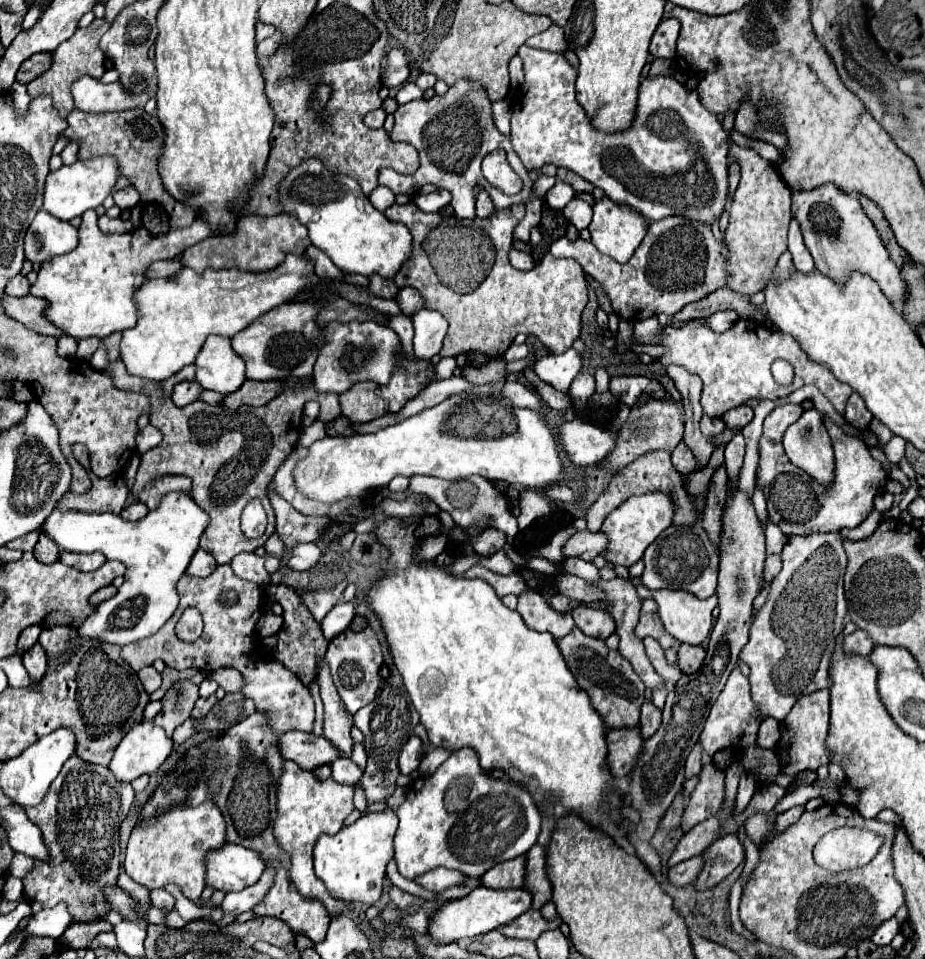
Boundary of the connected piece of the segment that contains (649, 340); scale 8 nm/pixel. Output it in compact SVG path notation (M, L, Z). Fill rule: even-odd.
M648 318L648 320L638 320L634 324L634 340L642 346L648 346L648 344L662 346L664 354L658 360L664 366L676 364L676 366L686 368L688 372L696 372L700 376L700 380L704 382L702 400L700 400L702 410L704 410L704 414L708 414L712 418L722 416L730 408L742 406L744 402L748 402L752 398L762 398L762 400L786 398L794 390L808 386L808 384L816 386L832 402L834 410L840 416L844 416L846 402L852 394L852 388L838 382L826 370L826 366L814 366L814 362L810 362L806 358L806 354L802 354L802 350L798 350L798 344L794 342L794 338L790 338L790 334L778 334L776 330L770 330L764 324L758 324L752 320L740 318L720 336L702 318L690 320L682 326L676 326L676 324L662 326L658 322L658 318ZM694 342L698 348L694 346ZM712 350L714 350L714 354L712 354ZM778 358L788 360L794 366L796 378L794 378L792 386L778 386L774 382L770 366Z

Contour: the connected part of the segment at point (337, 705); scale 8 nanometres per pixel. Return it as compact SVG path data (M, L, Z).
M326 660L320 662L320 672L318 672L316 682L320 686L320 696L324 702L324 738L340 752L342 758L350 758L352 744L354 744L350 730L354 726L354 720L336 692Z

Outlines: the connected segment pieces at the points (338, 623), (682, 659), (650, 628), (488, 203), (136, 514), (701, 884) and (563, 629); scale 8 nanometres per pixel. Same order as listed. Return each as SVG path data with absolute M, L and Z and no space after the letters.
M338 602L328 614L326 618L320 622L322 626L322 634L326 640L332 640L334 636L338 636L340 632L344 632L350 622L354 618L354 602Z
M680 644L680 648L678 648L678 666L684 674L694 674L702 666L704 656L706 656L706 650L702 646Z
M644 600L642 602L642 610L640 610L640 622L636 626L636 636L638 638L646 638L652 636L660 642L660 646L672 648L676 646L676 640L664 630L664 626L660 624L660 616L658 616L658 604L654 600Z
M478 188L476 190L476 214L480 216L480 218L486 218L486 216L490 216L492 214L492 210L494 210L494 204L492 204L492 200L490 200L490 196L486 194L486 190L484 188Z
M134 502L134 504L130 504L130 506L126 506L122 512L120 512L120 516L124 518L124 520L138 520L138 518L144 518L148 514L148 508L146 508L146 504L142 504L142 502Z
M730 834L730 836L714 840L702 852L702 858L704 858L704 868L700 870L694 882L694 888L698 892L714 888L728 874L732 874L736 866L744 862L744 846L736 834Z
M526 592L518 598L518 608L516 608L524 622L538 632L548 632L552 638L562 638L574 628L574 620L570 614L562 614L548 606L548 602L538 594L538 592Z

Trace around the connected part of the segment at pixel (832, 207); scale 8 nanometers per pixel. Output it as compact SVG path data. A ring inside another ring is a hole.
M822 184L812 190L792 190L792 216L798 220L804 244L822 274L844 282L846 274L852 270L864 272L876 280L888 300L900 308L904 298L904 278L898 274L888 250L882 246L874 224L864 214L858 196L846 194L834 184Z

